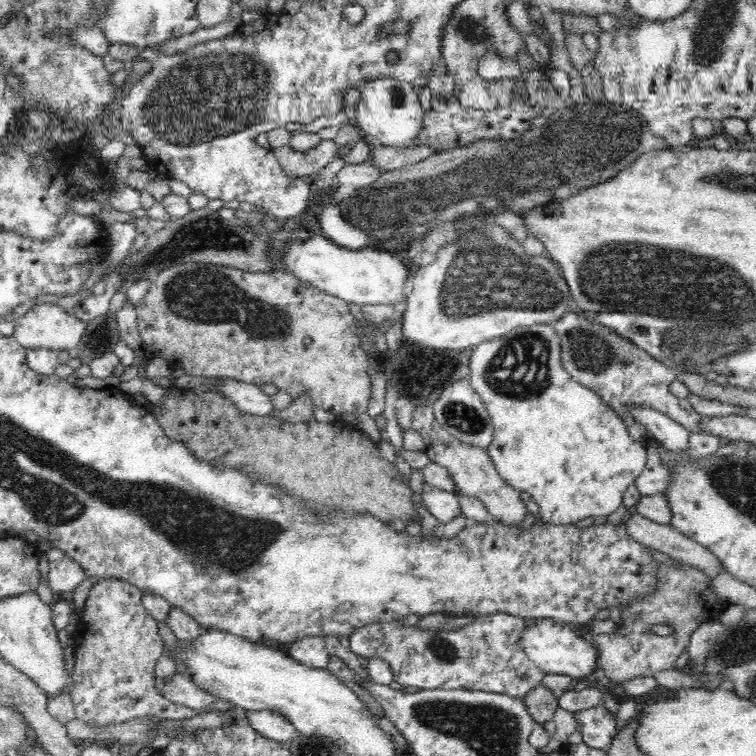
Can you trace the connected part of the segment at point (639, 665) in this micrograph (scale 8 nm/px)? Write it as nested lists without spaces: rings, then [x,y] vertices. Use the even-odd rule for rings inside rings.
[[[664,565],[662,575],[666,575],[666,583],[662,584],[662,591],[658,595],[636,603],[634,608],[622,610],[616,630],[593,635],[591,642],[599,650],[599,666],[618,686],[638,676],[654,677],[657,672],[674,669],[676,660],[689,646],[694,630],[726,607],[726,604],[720,605],[714,599],[710,579],[696,568],[682,565],[676,569]],[[655,623],[667,624],[670,630],[667,636],[656,635],[649,629]]]

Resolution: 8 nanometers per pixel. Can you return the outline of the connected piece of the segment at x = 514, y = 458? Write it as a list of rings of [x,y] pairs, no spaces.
[[[534,325],[530,328],[519,328],[518,331],[509,332],[507,335],[484,341],[484,344],[477,344],[473,347],[471,354],[471,362],[469,365],[471,388],[481,397],[485,410],[490,415],[490,421],[494,426],[494,437],[490,445],[485,451],[488,458],[492,461],[494,469],[508,486],[514,487],[518,492],[528,492],[531,500],[533,500],[540,509],[538,517],[544,522],[552,524],[570,524],[572,522],[580,522],[588,516],[607,516],[618,511],[623,504],[624,492],[626,488],[635,482],[642,474],[647,463],[647,447],[640,445],[634,441],[630,435],[630,426],[620,416],[616,409],[600,394],[592,391],[588,386],[578,383],[561,368],[560,363],[560,339],[556,335],[556,329],[550,325]]]

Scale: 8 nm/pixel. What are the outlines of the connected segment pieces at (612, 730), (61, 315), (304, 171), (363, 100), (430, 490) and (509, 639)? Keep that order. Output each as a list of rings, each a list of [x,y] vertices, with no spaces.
[[[604,705],[589,708],[575,713],[577,730],[583,735],[583,742],[592,748],[605,750],[610,748],[617,735],[617,722],[615,717]]]
[[[54,303],[36,305],[13,323],[13,337],[24,347],[55,351],[77,348],[87,325]]]
[[[322,139],[314,148],[304,152],[295,151],[288,145],[273,151],[286,173],[302,177],[318,174],[328,166],[337,155],[338,148],[334,140]]]
[[[382,79],[376,83],[366,83],[359,88],[361,97],[357,102],[357,121],[361,133],[379,146],[412,150],[421,144],[421,132],[425,111],[420,107],[420,98],[411,83],[392,79]]]
[[[424,480],[422,492],[424,505],[428,512],[438,520],[438,524],[448,524],[461,513],[460,496],[454,491],[442,490],[442,488],[432,486],[432,483]]]
[[[512,616],[476,619],[452,632],[418,632],[416,627],[405,627],[395,620],[394,623],[362,627],[351,636],[350,650],[366,659],[377,654],[387,660],[392,665],[395,681],[406,687],[484,691],[524,700],[546,676],[523,648],[526,631],[526,622]]]

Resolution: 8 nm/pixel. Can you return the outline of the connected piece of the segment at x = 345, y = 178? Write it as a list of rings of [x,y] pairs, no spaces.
[[[370,160],[361,162],[361,164],[346,162],[334,178],[338,187],[330,196],[331,203],[328,206],[340,205],[344,200],[355,196],[357,190],[372,184],[380,174]]]

